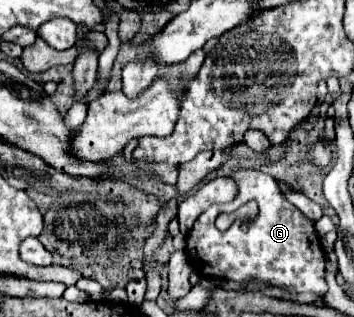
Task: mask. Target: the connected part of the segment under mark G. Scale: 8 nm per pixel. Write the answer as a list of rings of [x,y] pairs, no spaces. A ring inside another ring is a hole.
[[[238,170],[230,178],[238,186],[236,198],[228,204],[212,204],[206,208],[186,236],[186,252],[192,266],[200,274],[218,280],[256,280],[288,292],[312,292],[316,296],[324,296],[328,290],[324,280],[324,250],[318,244],[314,222],[282,196],[270,174],[258,170]],[[248,200],[258,202],[258,216],[248,222],[246,230],[242,230],[242,226],[232,226],[230,230],[220,232],[214,226],[220,212],[232,212],[238,204],[246,204]]]

